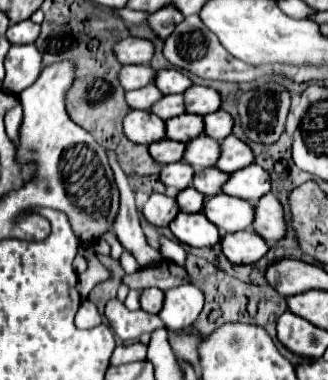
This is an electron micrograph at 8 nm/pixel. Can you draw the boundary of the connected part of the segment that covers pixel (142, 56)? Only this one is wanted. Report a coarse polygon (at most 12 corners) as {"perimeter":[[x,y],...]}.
{"perimeter":[[126,37],[114,47],[118,61],[148,65],[150,39]]}

